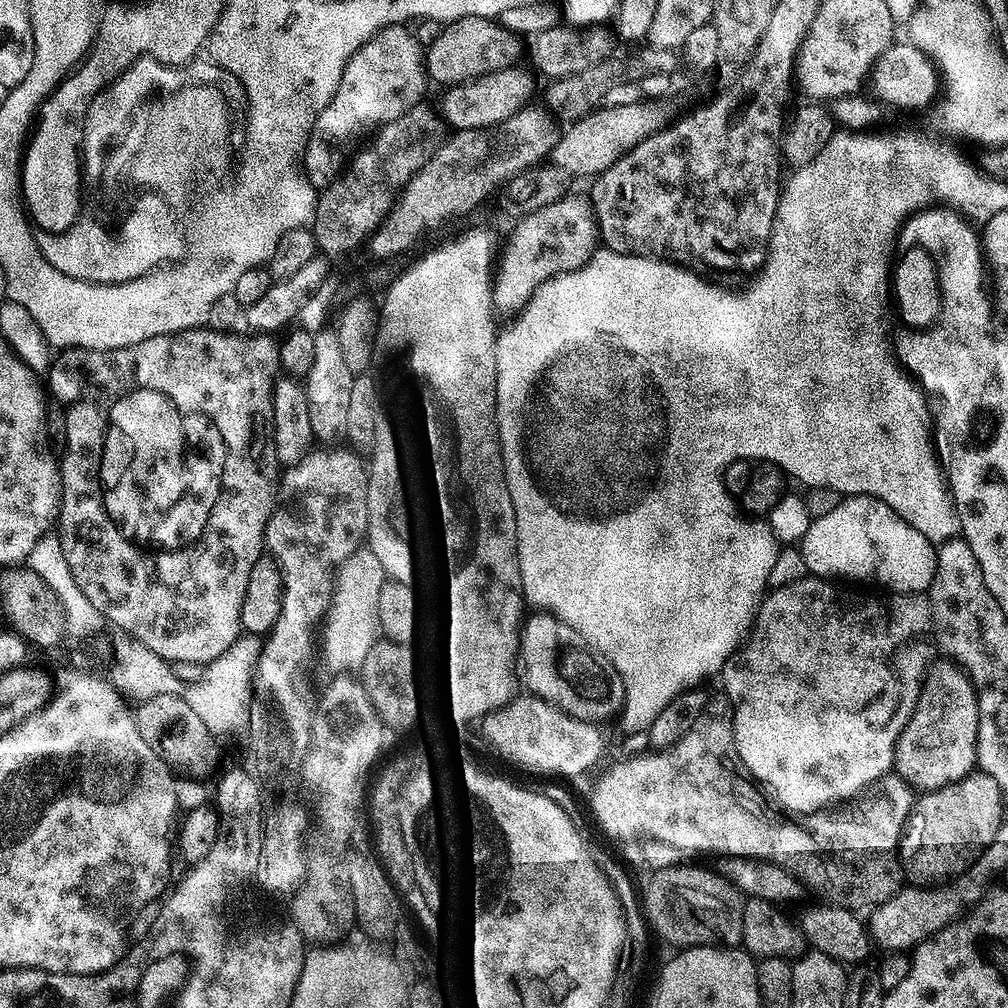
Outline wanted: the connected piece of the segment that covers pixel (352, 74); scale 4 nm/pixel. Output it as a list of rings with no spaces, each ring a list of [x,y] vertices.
[[[391,24],[382,29],[353,54],[350,62],[346,62],[346,70],[342,70],[342,82],[338,82],[334,98],[330,98],[326,110],[318,114],[318,122],[314,122],[312,127],[302,157],[302,175],[317,190],[329,188],[332,181],[341,175],[343,148],[351,140],[394,122],[394,118],[417,107],[423,101],[420,99],[424,96],[424,84],[424,52],[415,35],[402,24]]]

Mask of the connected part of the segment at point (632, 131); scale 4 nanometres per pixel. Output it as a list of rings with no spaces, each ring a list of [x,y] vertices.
[[[640,102],[644,104],[616,104],[613,108],[607,106],[591,112],[586,118],[582,118],[577,124],[571,125],[561,135],[559,142],[554,146],[551,159],[562,170],[571,172],[573,177],[595,177],[605,172],[618,158],[622,158],[634,146],[641,144],[650,134],[664,127],[663,103]]]

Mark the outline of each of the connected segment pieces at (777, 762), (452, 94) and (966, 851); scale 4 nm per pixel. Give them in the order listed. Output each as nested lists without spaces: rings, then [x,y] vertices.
[[[811,574],[805,575],[805,577],[805,580],[792,580],[789,584],[782,585],[781,588],[773,587],[765,595],[759,610],[756,611],[756,622],[752,625],[750,635],[735,661],[737,664],[733,663],[723,673],[723,676],[725,675],[724,688],[728,691],[729,702],[732,703],[730,719],[736,749],[740,760],[744,763],[747,775],[757,785],[763,786],[765,789],[768,787],[776,795],[777,802],[786,811],[801,812],[802,815],[808,816],[811,812],[820,812],[823,808],[830,807],[831,804],[842,803],[843,800],[855,801],[861,794],[867,793],[873,786],[879,785],[893,771],[896,763],[896,744],[899,743],[900,736],[912,715],[916,713],[920,692],[924,689],[924,683],[934,659],[931,642],[924,640],[927,638],[928,632],[930,636],[934,628],[934,608],[920,594],[863,596],[860,592],[847,592],[846,589],[839,588],[836,585],[839,583],[828,578],[817,578]]]
[[[516,66],[503,68],[494,74],[480,76],[477,80],[465,80],[463,84],[449,87],[438,109],[443,123],[453,124],[451,127],[456,130],[489,128],[529,107],[532,84],[518,69]]]
[[[973,770],[966,778],[950,786],[924,792],[912,806],[912,813],[904,826],[904,835],[900,838],[900,866],[905,877],[913,885],[932,886],[953,874],[959,874],[974,863],[983,851],[997,839],[1000,827],[1006,820],[1004,815],[1005,793],[1001,792],[998,782],[990,774]]]

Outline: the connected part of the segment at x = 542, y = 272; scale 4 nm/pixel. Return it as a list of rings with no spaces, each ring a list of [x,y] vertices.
[[[566,195],[550,206],[542,206],[542,210],[519,217],[517,224],[494,288],[495,303],[513,310],[523,308],[547,280],[578,270],[598,251],[598,221],[587,195]]]

